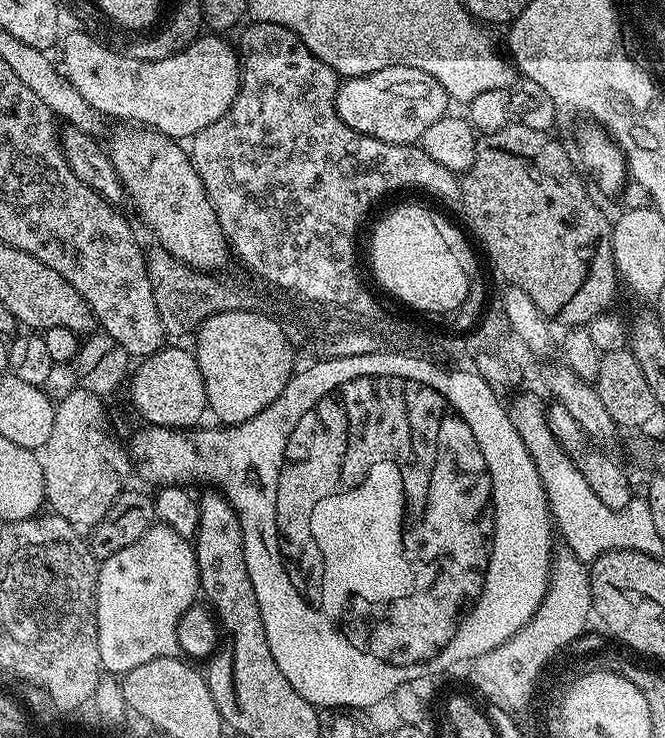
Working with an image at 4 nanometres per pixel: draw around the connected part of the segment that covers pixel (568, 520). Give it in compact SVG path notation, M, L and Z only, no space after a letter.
M521 390L511 397L506 404L510 422L514 422L514 430L518 430L518 438L526 442L526 450L530 458L534 458L534 466L542 478L544 492L548 495L548 506L552 509L555 527L564 535L566 543L572 547L572 552L580 560L591 562L602 554L613 552L621 547L624 540L632 532L632 523L639 518L640 512L636 506L623 508L622 511L610 510L590 490L590 482L582 478L575 459L564 453L558 437L552 433L548 422L548 414L544 410L544 402L536 392Z

